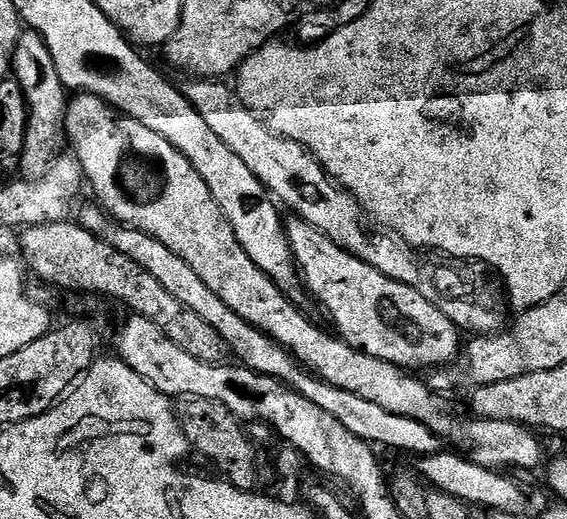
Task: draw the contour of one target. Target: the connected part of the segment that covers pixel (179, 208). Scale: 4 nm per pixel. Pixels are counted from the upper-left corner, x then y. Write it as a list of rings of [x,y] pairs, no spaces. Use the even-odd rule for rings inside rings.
[[[89,92],[74,95],[69,100],[69,109],[65,111],[65,138],[72,155],[77,157],[79,166],[85,172],[86,181],[93,183],[93,192],[96,203],[104,208],[112,219],[130,227],[143,230],[151,234],[167,250],[179,254],[214,294],[219,294],[239,318],[243,318],[251,326],[255,326],[263,334],[267,334],[275,342],[289,349],[290,354],[296,358],[298,364],[304,366],[320,380],[326,380],[331,386],[339,386],[339,390],[351,390],[351,394],[359,394],[359,398],[367,398],[377,403],[382,410],[391,410],[391,414],[399,414],[407,418],[415,418],[415,422],[423,422],[423,426],[431,426],[435,434],[439,434],[442,441],[453,444],[462,444],[469,448],[468,459],[475,461],[479,466],[494,470],[513,470],[509,468],[537,468],[546,459],[541,449],[541,440],[536,431],[526,428],[524,424],[516,424],[510,420],[482,420],[470,418],[468,415],[456,416],[453,408],[448,404],[446,397],[440,392],[434,392],[424,379],[416,380],[416,375],[410,374],[406,369],[375,358],[366,352],[352,348],[349,343],[332,331],[324,332],[316,328],[307,317],[301,313],[302,309],[294,304],[285,293],[247,258],[247,250],[239,246],[239,238],[235,238],[235,230],[231,222],[219,210],[219,202],[207,190],[207,182],[199,178],[195,166],[163,134],[155,134],[155,130],[147,130],[143,122],[133,120],[129,116],[122,116],[117,109],[112,108],[103,98],[92,96]]]

